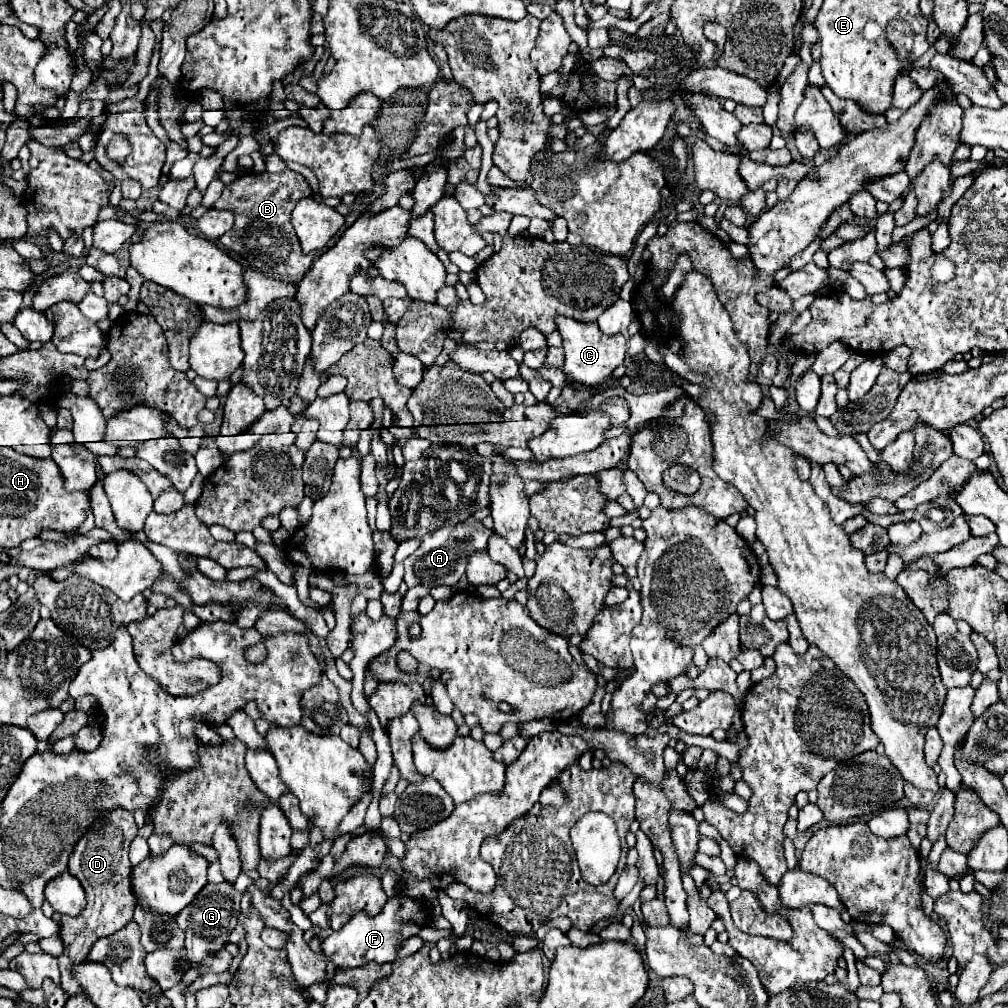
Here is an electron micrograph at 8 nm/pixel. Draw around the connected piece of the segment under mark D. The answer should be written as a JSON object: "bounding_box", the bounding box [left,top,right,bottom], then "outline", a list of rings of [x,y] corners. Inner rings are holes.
{"bounding_box":[58,808,138,996],"outline":[[[114,808],[110,812],[104,812],[88,834],[76,842],[70,858],[68,858],[68,872],[76,876],[86,892],[88,904],[78,916],[62,916],[60,920],[60,938],[64,942],[64,954],[58,958],[60,972],[62,972],[62,988],[68,992],[68,996],[76,996],[80,992],[78,982],[74,978],[68,978],[70,966],[80,964],[86,960],[88,950],[92,950],[94,942],[104,936],[112,936],[114,932],[122,930],[130,920],[136,906],[136,896],[132,894],[132,864],[128,860],[128,848],[130,842],[138,836],[138,826],[134,822],[132,812],[124,808]]]}

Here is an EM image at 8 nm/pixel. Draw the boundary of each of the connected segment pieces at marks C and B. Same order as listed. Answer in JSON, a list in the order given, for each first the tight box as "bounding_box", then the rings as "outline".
[{"bounding_box":[556,316,626,390],"outline":[[[560,316],[556,318],[556,328],[562,336],[562,348],[566,352],[564,360],[564,370],[574,376],[574,382],[582,388],[594,390],[602,382],[608,382],[614,368],[620,366],[626,358],[626,340],[622,334],[606,336],[600,332],[596,322],[580,322],[574,318]]]},{"bounding_box":[214,170,314,280],"outline":[[[284,170],[280,174],[270,172],[244,172],[236,176],[236,180],[224,186],[222,196],[216,200],[214,206],[222,210],[230,210],[234,214],[234,226],[226,234],[220,236],[220,244],[226,250],[242,256],[252,268],[268,274],[270,278],[296,278],[302,280],[304,274],[310,270],[314,256],[300,250],[296,232],[290,224],[290,214],[300,198],[312,196],[312,188],[306,178],[298,172]]]}]

